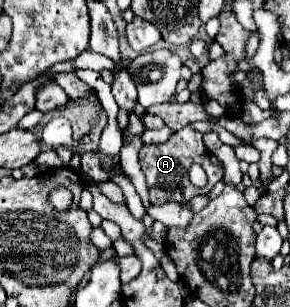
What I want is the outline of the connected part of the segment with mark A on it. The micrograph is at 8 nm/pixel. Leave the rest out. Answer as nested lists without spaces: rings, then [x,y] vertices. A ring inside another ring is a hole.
[[[185,126],[181,128],[179,132],[175,132],[167,142],[163,144],[149,144],[149,146],[143,146],[141,152],[139,152],[139,162],[141,162],[141,170],[143,174],[147,176],[147,186],[149,186],[149,198],[151,198],[151,204],[159,206],[159,204],[165,204],[165,202],[187,202],[199,194],[207,194],[217,182],[223,180],[223,170],[219,170],[217,166],[213,166],[209,162],[209,154],[207,154],[207,148],[203,144],[203,134],[193,130],[191,126]],[[191,162],[199,162],[203,164],[205,172],[207,172],[207,186],[205,188],[195,188],[191,182],[189,182],[189,164]]]

